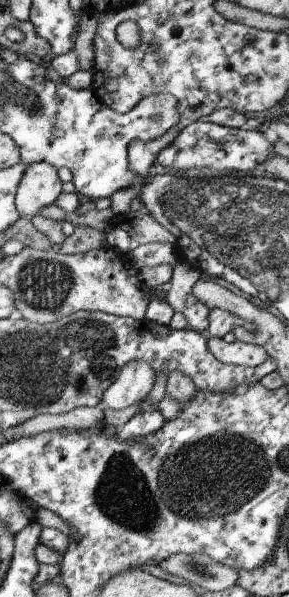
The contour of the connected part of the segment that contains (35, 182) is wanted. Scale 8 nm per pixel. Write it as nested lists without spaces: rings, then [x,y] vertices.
[[[45,161],[32,164],[23,175],[16,197],[21,216],[36,217],[44,207],[54,205],[63,192],[58,170]]]

